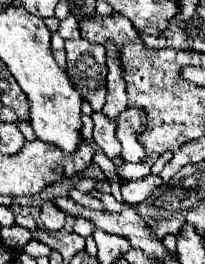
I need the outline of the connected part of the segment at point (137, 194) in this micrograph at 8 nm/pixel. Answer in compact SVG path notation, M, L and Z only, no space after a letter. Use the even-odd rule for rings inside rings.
M147 175L147 177L143 177L143 179L123 183L121 195L123 195L123 201L127 201L127 203L145 201L145 199L151 197L153 191L157 191L161 185L163 185L163 179L161 179L159 175Z

